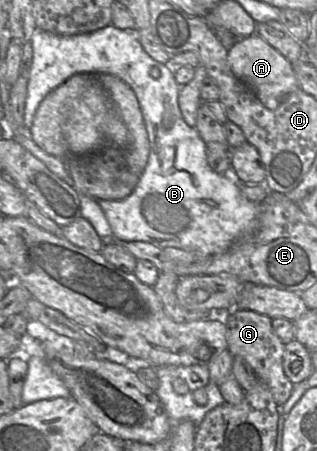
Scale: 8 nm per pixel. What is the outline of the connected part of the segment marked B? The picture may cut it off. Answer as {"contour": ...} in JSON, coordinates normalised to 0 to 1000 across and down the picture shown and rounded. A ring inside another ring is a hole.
{"contour":[[[344,53],[328,62],[309,64],[284,73],[240,75],[240,78],[177,78],[148,69],[139,69],[126,62],[110,62],[101,84],[95,86],[104,126],[101,140],[91,160],[91,173],[85,184],[85,208],[79,224],[79,246],[76,246],[76,277],[95,288],[110,248],[129,228],[129,224],[174,195],[202,184],[215,173],[237,164],[249,162],[344,162],[356,164],[388,180],[394,180],[426,204],[448,255],[457,268],[473,337],[464,357],[464,366],[442,390],[442,397],[420,421],[420,426],[397,439],[385,443],[319,443],[303,446],[271,432],[249,432],[256,450],[256,479],[278,488],[287,499],[297,503],[300,512],[312,525],[334,539],[353,528],[366,528],[372,534],[413,537],[413,534],[448,534],[489,543],[505,552],[517,550],[562,550],[584,557],[618,559],[625,563],[647,565],[685,565],[710,559],[722,552],[744,534],[751,534],[763,523],[779,517],[795,517],[808,506],[808,488],[820,472],[823,452],[808,452],[782,443],[760,426],[757,410],[748,399],[738,397],[732,388],[697,388],[672,379],[653,359],[653,319],[628,299],[615,282],[596,279],[574,255],[568,235],[565,235],[565,206],[571,191],[555,182],[549,160],[539,146],[527,142],[505,140],[486,133],[448,104],[445,95],[435,89],[435,78],[429,67],[385,67],[363,60],[356,53]],[[479,149],[495,149],[505,155],[505,169],[498,173],[476,171],[473,155]]]}

